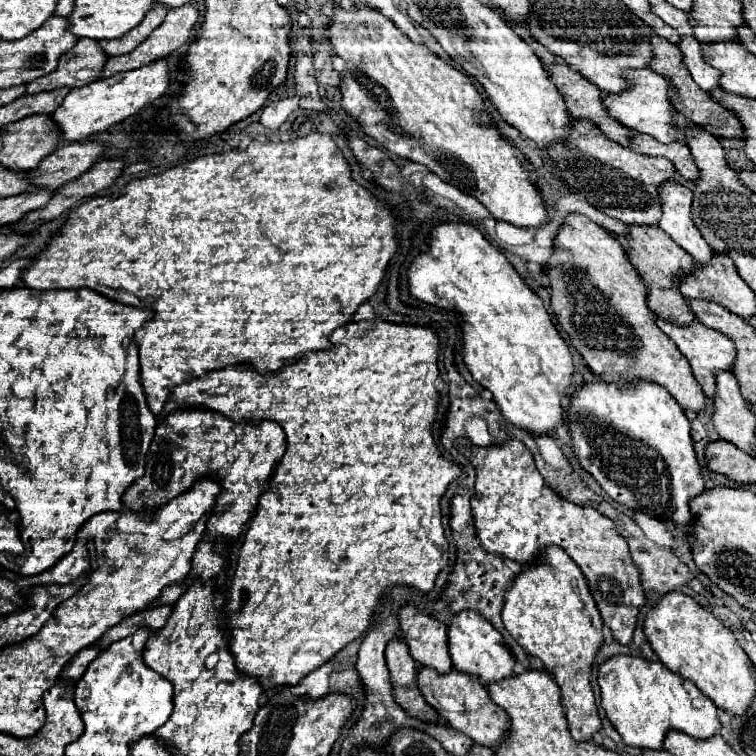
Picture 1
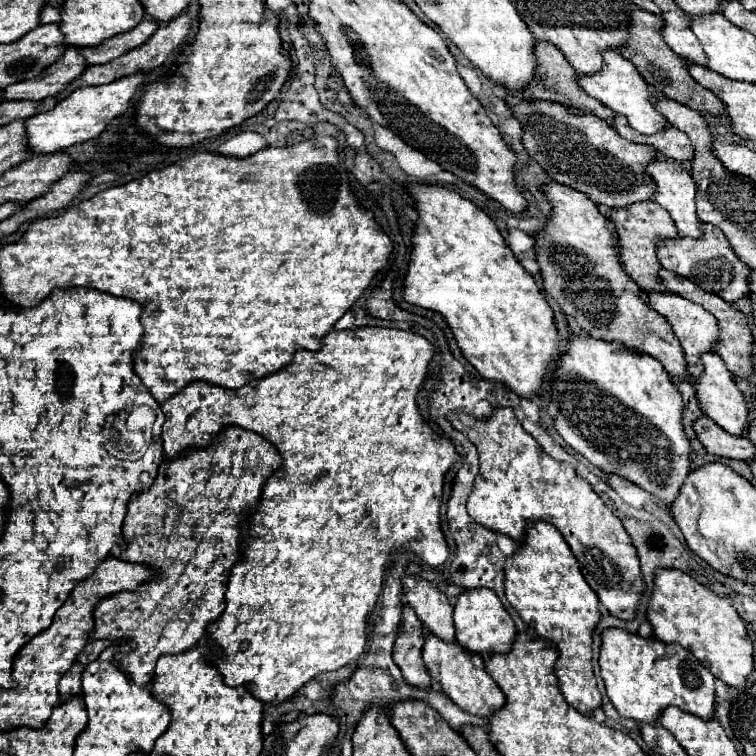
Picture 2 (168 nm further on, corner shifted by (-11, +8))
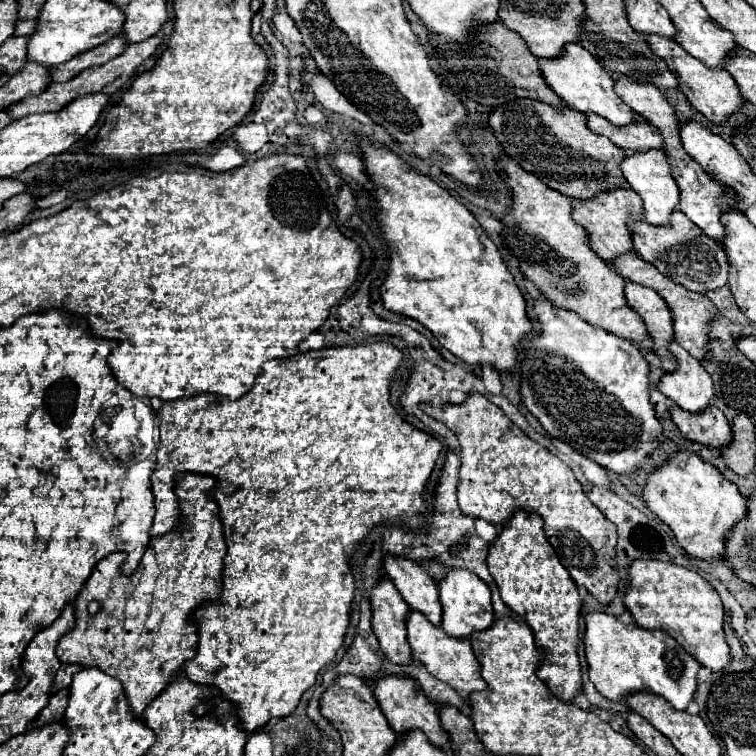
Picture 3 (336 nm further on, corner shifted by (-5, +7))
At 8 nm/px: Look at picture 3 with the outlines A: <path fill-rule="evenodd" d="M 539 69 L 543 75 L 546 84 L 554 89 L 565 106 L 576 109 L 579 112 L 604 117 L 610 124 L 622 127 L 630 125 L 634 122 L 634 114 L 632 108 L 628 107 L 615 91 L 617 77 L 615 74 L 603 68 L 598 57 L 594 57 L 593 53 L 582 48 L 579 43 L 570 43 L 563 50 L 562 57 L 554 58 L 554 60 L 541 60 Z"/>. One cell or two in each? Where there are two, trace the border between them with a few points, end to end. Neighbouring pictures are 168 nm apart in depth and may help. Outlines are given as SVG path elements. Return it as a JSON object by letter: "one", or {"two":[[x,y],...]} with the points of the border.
{"A":"one"}

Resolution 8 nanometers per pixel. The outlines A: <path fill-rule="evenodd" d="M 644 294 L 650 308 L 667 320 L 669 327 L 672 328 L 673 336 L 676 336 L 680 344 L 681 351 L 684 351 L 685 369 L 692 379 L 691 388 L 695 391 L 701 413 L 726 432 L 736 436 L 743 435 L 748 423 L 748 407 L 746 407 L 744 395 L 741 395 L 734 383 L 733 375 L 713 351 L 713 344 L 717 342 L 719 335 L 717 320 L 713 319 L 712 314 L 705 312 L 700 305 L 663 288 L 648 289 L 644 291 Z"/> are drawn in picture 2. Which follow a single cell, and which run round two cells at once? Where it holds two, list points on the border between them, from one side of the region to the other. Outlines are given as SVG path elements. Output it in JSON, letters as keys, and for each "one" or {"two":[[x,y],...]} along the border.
{"A":{"two":[[712,351],[703,351],[699,355],[702,370],[698,376],[691,378]]}}

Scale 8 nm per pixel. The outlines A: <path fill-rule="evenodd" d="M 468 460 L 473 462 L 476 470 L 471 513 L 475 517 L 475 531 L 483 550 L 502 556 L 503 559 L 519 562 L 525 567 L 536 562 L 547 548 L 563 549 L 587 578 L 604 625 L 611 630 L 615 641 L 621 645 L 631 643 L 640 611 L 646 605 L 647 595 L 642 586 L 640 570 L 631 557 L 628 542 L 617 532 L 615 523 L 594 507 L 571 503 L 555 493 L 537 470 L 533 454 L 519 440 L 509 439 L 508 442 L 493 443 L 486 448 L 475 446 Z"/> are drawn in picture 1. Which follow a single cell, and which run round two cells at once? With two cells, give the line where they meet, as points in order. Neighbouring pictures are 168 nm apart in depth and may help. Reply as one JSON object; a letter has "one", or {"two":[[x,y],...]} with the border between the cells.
{"A":"one"}

